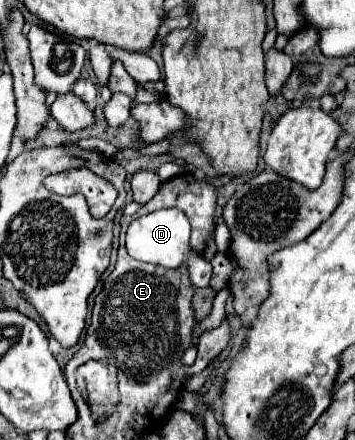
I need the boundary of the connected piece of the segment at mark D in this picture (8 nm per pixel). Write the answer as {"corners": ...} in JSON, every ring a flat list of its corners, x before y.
{"corners":[[162,208,162,210,156,210,152,214,132,220,126,232,126,250,132,258,140,262,160,264,164,268,176,268,180,264,188,264,192,284,196,288,206,288,212,278,212,266,200,254,190,252,188,240,190,240,190,222,186,214,178,208]]}

